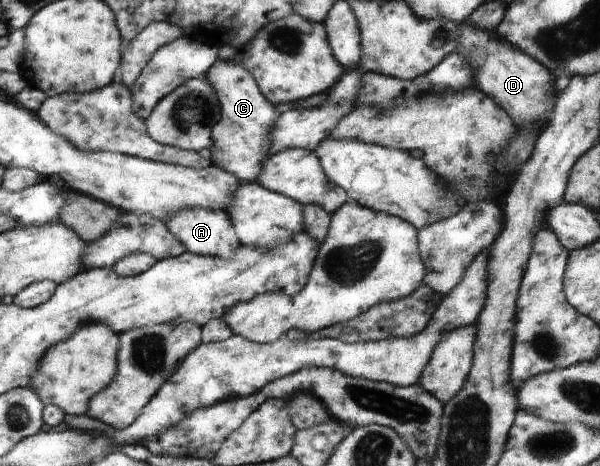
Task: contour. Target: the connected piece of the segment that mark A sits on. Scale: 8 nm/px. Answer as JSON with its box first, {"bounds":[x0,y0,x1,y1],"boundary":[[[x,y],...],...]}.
{"bounds":[164,208,241,257],"boundary":[[[196,208],[184,209],[182,213],[176,213],[176,217],[170,217],[164,223],[176,235],[187,251],[196,255],[232,257],[241,244],[235,225],[233,225],[230,217],[224,211]]]}

